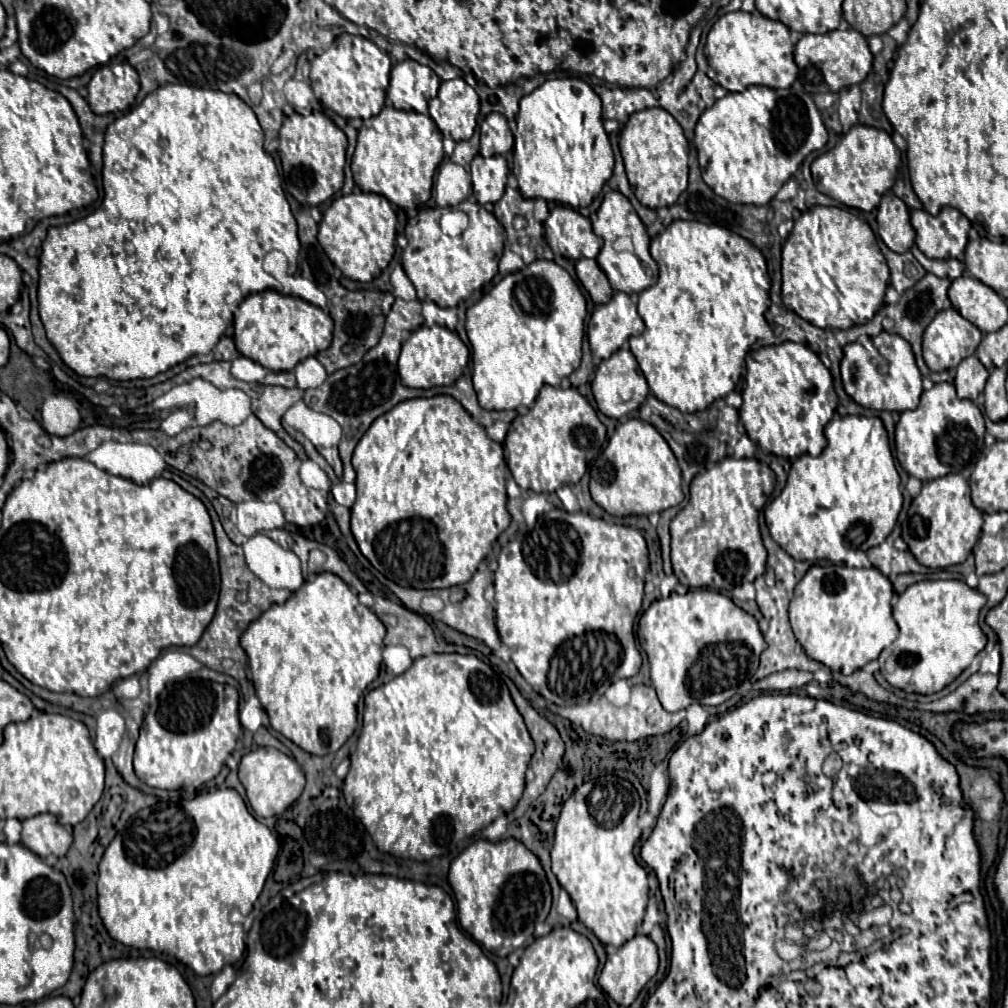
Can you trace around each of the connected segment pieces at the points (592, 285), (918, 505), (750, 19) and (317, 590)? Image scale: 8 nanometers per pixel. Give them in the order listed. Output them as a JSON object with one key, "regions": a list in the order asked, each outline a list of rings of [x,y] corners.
{"regions":[[[[585,257],[579,259],[575,273],[577,273],[577,279],[581,281],[581,285],[585,287],[585,291],[591,295],[591,299],[597,305],[611,301],[615,291],[611,289],[607,275],[601,271],[601,267],[597,265],[595,259],[585,259]]],[[[957,473],[923,483],[921,493],[909,507],[909,523],[903,529],[903,541],[921,565],[943,569],[963,563],[969,557],[983,527],[983,513],[971,503],[969,493],[971,489],[967,481]]],[[[759,11],[725,13],[707,35],[705,55],[709,64],[707,76],[728,92],[743,92],[749,85],[787,89],[799,73],[793,59],[789,29],[781,21],[773,21]]],[[[319,573],[313,581],[303,583],[303,587],[299,591],[295,591],[283,605],[271,605],[257,621],[253,621],[247,631],[241,637],[241,647],[245,649],[247,657],[249,657],[249,667],[253,673],[253,685],[255,685],[255,693],[263,705],[263,709],[269,715],[269,723],[275,731],[279,731],[283,737],[287,737],[289,741],[293,741],[297,747],[313,753],[313,755],[329,755],[335,753],[358,727],[357,719],[357,701],[361,699],[363,691],[367,689],[367,685],[371,681],[377,679],[379,675],[379,665],[381,665],[381,649],[383,649],[383,637],[385,637],[385,627],[379,621],[379,617],[365,605],[359,603],[357,595],[333,573]]]]}

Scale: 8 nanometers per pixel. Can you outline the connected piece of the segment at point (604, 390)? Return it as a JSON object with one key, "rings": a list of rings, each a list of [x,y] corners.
{"rings":[[[619,349],[609,359],[601,361],[601,365],[595,371],[595,379],[593,379],[591,387],[593,387],[593,395],[597,391],[597,407],[599,407],[599,411],[603,415],[611,417],[611,419],[621,419],[621,417],[637,411],[643,405],[643,401],[647,399],[647,393],[649,393],[647,381],[643,377],[633,353],[625,351],[625,349]]]}

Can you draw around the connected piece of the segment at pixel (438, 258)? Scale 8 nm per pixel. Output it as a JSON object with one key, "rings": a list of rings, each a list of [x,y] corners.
{"rings":[[[467,199],[459,205],[469,215],[469,227],[457,239],[449,239],[439,229],[441,207],[423,209],[405,227],[409,239],[401,263],[417,289],[421,301],[433,301],[439,307],[455,307],[459,301],[467,299],[475,289],[483,287],[497,273],[497,265],[505,247],[505,229],[483,205]]]}

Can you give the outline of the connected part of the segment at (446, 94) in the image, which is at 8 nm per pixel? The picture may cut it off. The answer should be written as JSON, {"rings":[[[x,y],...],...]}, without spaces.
{"rings":[[[463,79],[443,81],[437,96],[428,103],[428,113],[443,137],[463,141],[477,127],[479,96]]]}

